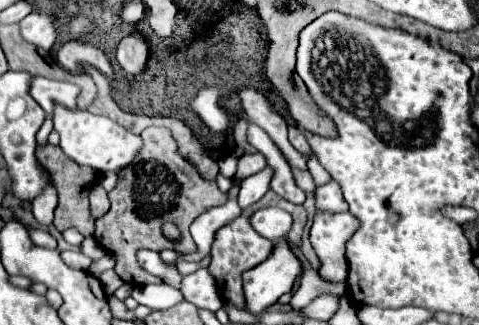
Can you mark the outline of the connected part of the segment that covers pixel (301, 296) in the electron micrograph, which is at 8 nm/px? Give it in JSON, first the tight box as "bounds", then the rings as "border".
{"bounds":[291,270,347,308],"border":[[[303,270],[303,278],[301,278],[301,286],[299,290],[293,294],[291,298],[291,308],[301,308],[303,304],[309,304],[317,294],[335,294],[343,295],[346,293],[347,285],[345,281],[339,283],[323,282],[317,270]]]}

